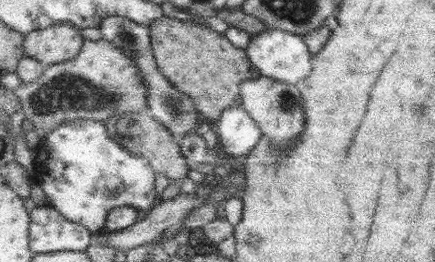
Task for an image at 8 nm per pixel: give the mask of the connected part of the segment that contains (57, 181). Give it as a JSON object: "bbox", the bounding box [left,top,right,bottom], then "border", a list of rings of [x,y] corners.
{"bbox":[34,120,161,235],"border":[[[78,120],[62,123],[41,139],[38,150],[42,169],[34,175],[34,178],[48,197],[47,205],[58,209],[70,221],[88,226],[94,235],[105,231],[108,218],[115,207],[136,207],[138,210],[150,212],[161,200],[156,190],[158,173],[150,160],[118,143],[118,140],[110,135],[107,122]]]}

